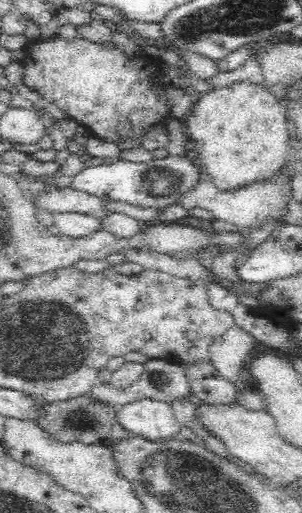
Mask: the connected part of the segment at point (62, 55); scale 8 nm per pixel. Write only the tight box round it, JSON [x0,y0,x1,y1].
[19,36,171,152]

